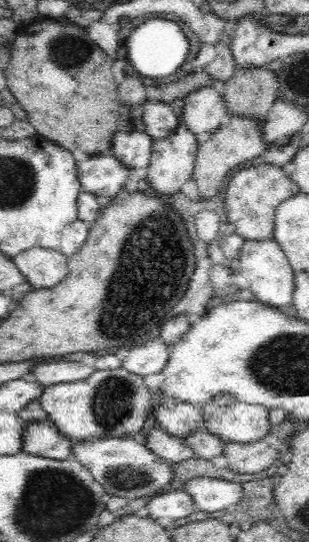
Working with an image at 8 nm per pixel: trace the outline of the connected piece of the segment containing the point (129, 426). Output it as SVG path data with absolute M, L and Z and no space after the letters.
M124 368L97 370L93 375L81 381L55 384L44 387L39 397L40 406L55 427L73 441L91 440L95 438L128 437L129 433L137 433L143 429L147 415L152 413L151 404L156 394L149 392L143 382L143 376L127 372Z

